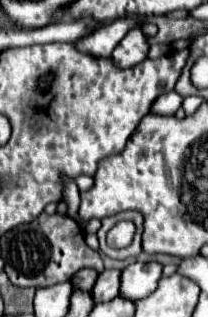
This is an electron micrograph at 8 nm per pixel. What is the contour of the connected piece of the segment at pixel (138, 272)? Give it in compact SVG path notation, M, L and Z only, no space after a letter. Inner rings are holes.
M135 262L123 270L121 294L131 300L145 298L157 288L163 266L159 262Z

